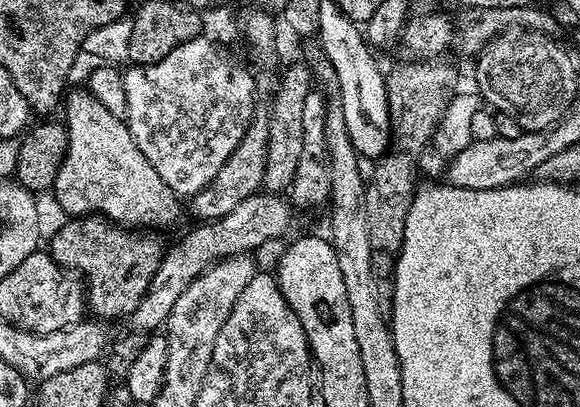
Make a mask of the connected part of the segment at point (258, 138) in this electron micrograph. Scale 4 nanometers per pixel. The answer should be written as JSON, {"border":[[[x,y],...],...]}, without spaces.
{"border":[[[257,108],[252,114],[252,122],[249,123],[248,130],[238,143],[238,147],[234,149],[230,159],[222,163],[222,171],[218,171],[218,175],[214,175],[214,179],[210,179],[210,183],[202,187],[202,191],[191,194],[192,213],[197,217],[195,219],[197,222],[211,223],[219,217],[230,215],[230,211],[234,211],[234,207],[238,207],[242,199],[250,199],[250,195],[261,192],[266,171],[266,151],[270,143],[268,115],[267,108]]]}

